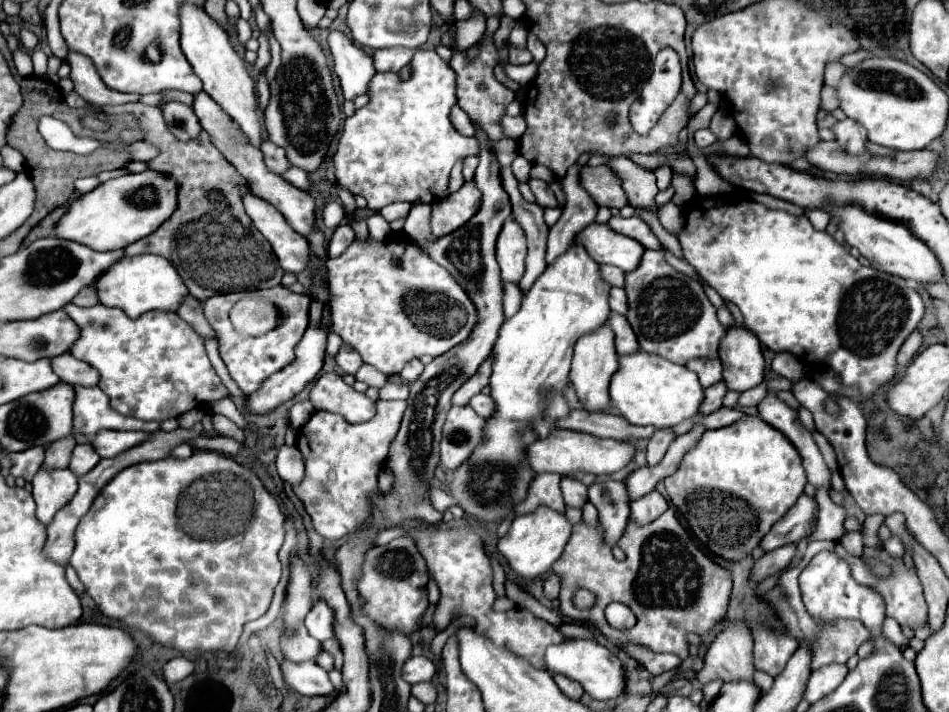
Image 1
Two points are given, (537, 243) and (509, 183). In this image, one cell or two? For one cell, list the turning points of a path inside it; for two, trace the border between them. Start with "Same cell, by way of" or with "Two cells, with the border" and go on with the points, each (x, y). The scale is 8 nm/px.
Same cell, by way of (522, 213)

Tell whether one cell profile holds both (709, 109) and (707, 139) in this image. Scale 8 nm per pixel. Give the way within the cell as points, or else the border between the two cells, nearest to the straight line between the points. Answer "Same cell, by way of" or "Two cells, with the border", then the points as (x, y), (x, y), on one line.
Two cells, with the border (693, 141), (693, 136), (694, 133), (696, 133), (696, 131), (709, 128)

